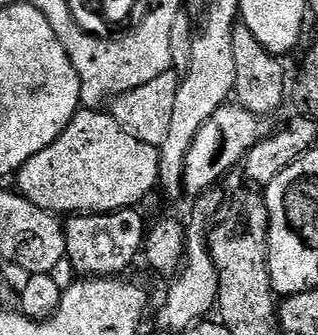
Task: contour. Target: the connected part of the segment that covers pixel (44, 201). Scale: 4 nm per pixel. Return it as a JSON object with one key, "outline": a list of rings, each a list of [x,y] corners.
{"outline":[[[80,110],[72,118],[72,122],[66,129],[56,138],[56,142],[52,142],[52,146],[48,146],[44,150],[40,150],[40,154],[36,154],[32,158],[28,158],[28,162],[16,173],[17,191],[21,193],[24,199],[34,203],[38,207],[42,207],[44,211],[54,214],[93,214],[96,212],[118,212],[121,208],[132,208],[141,205],[141,200],[149,194],[150,191],[155,191],[158,182],[159,158],[158,150],[155,145],[148,142],[140,142],[140,138],[136,138],[128,130],[124,130],[124,126],[120,126],[120,122],[116,122],[116,118],[110,115],[106,110],[90,110],[94,112],[86,112]]]}

